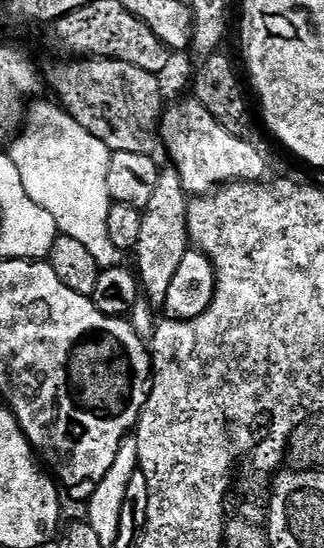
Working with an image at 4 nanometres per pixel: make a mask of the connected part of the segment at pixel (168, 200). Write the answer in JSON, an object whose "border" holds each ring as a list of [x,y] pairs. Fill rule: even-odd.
{"border":[[[166,166],[158,173],[156,190],[149,200],[148,206],[142,209],[140,222],[140,242],[136,242],[132,259],[138,263],[136,275],[141,295],[145,303],[155,310],[162,310],[168,289],[175,279],[176,270],[183,261],[186,252],[191,251],[190,235],[188,234],[188,193],[180,182],[180,174],[173,166]]]}

